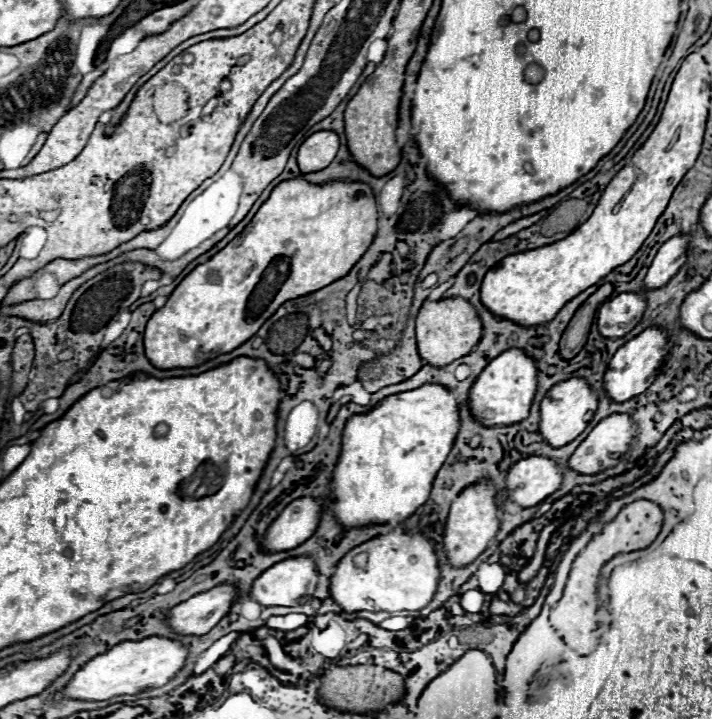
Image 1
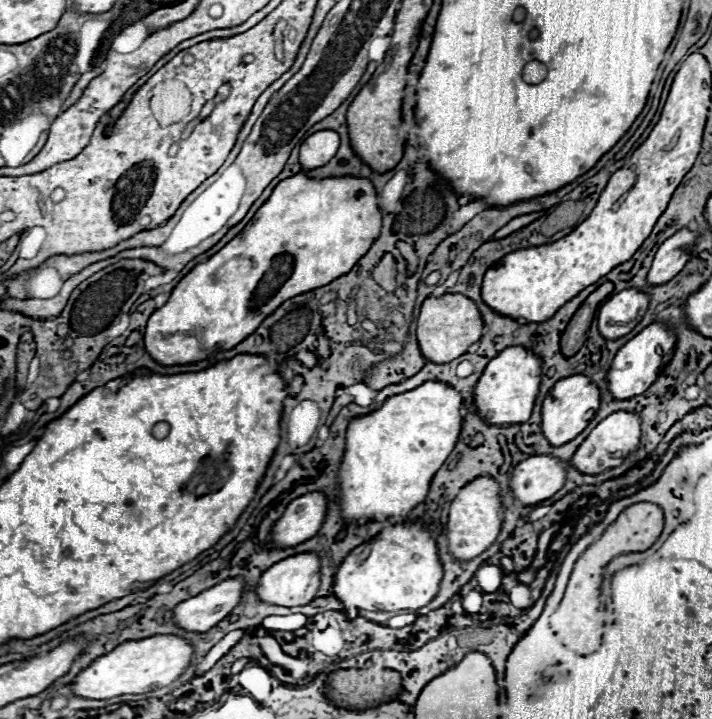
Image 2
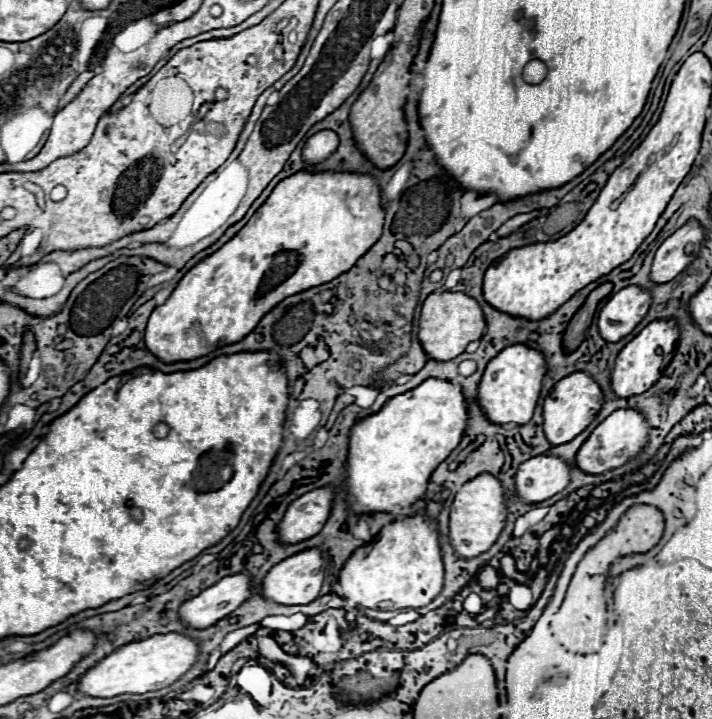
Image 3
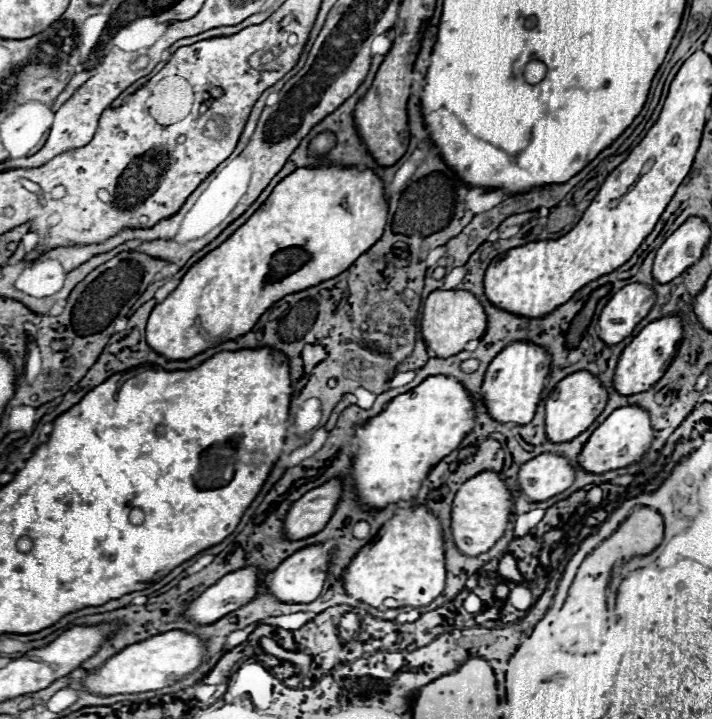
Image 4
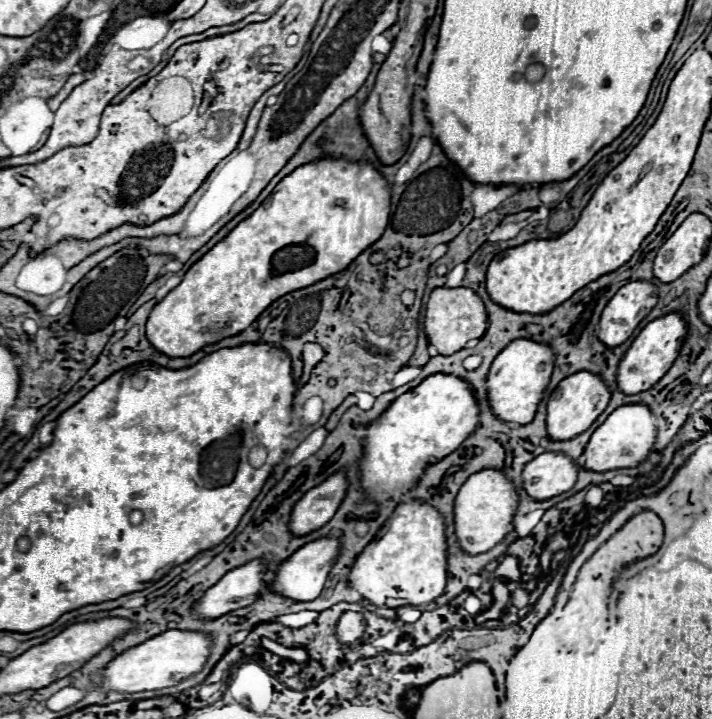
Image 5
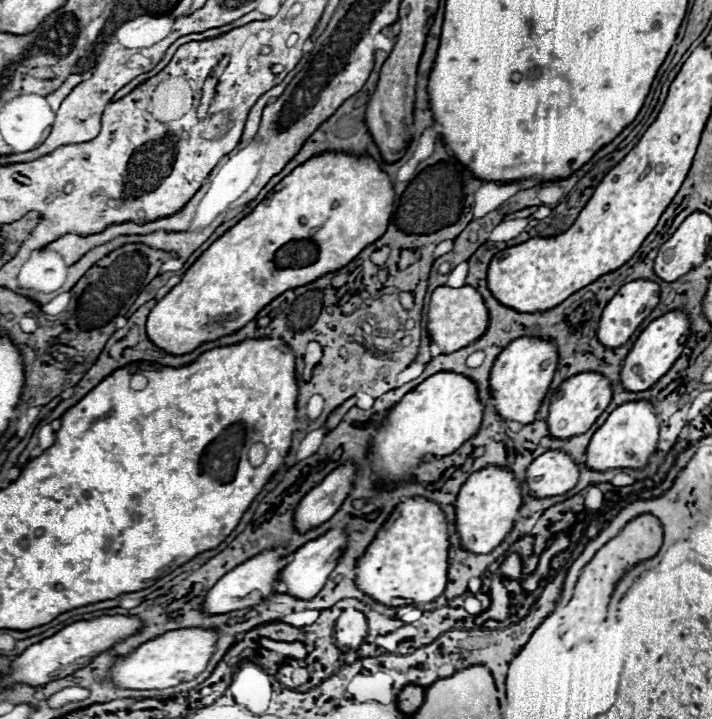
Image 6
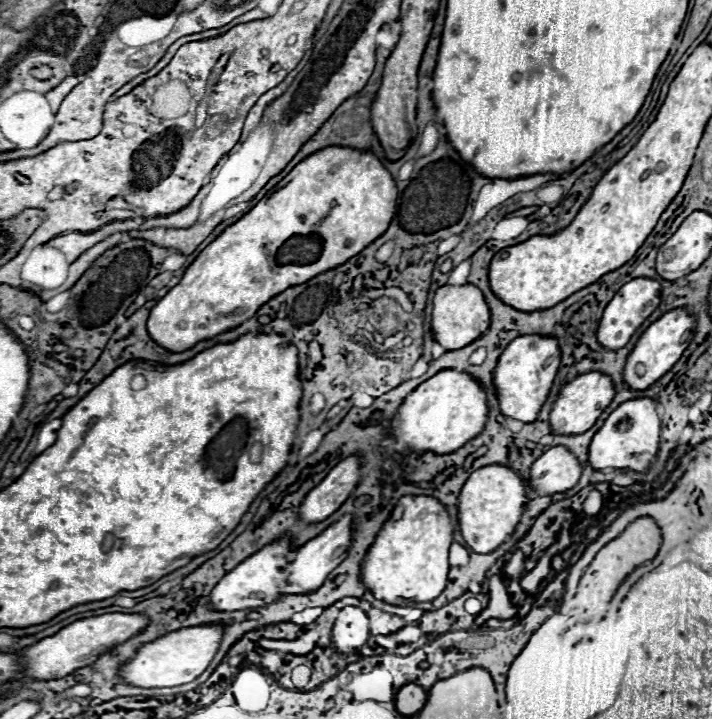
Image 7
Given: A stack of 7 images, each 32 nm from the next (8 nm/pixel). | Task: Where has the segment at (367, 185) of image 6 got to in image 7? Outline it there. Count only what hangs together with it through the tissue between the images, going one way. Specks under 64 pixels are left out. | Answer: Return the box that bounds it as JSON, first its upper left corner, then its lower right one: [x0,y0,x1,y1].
[148,146,396,352]

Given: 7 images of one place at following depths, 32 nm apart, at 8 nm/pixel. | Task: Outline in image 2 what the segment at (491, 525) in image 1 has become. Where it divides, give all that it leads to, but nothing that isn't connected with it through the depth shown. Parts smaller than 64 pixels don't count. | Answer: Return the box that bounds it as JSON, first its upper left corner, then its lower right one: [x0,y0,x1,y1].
[448,476,504,562]

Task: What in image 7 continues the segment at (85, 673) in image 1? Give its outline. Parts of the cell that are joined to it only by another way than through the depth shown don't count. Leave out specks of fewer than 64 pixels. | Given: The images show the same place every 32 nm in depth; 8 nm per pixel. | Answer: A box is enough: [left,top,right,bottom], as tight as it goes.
[120,624,224,688]

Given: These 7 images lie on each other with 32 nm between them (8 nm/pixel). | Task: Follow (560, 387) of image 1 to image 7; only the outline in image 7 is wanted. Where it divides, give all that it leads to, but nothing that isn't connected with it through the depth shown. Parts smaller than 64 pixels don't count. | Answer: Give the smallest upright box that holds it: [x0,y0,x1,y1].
[550,370,616,434]

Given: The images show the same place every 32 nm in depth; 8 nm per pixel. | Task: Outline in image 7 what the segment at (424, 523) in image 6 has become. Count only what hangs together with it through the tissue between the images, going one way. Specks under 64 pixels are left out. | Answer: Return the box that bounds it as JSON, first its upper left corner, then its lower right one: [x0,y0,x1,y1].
[364,496,452,606]

